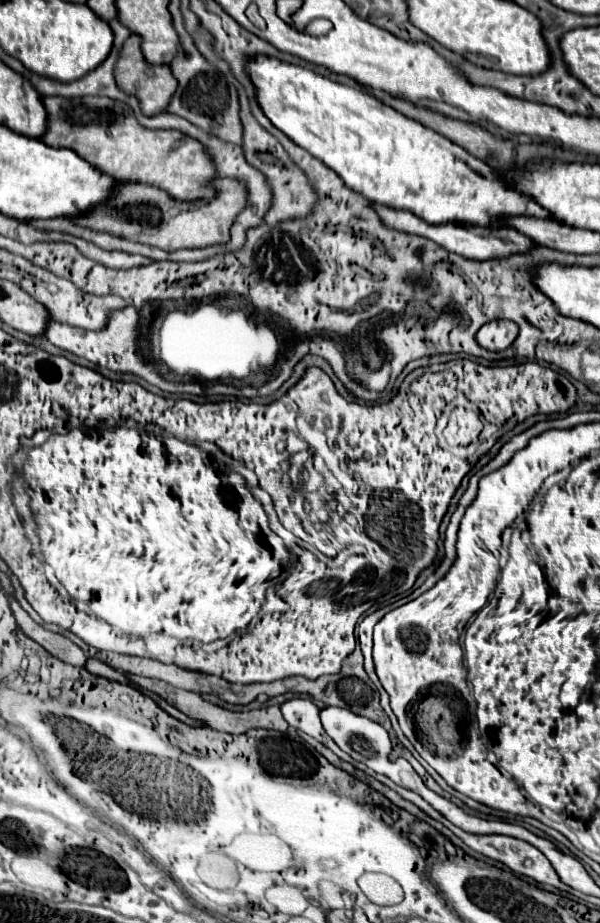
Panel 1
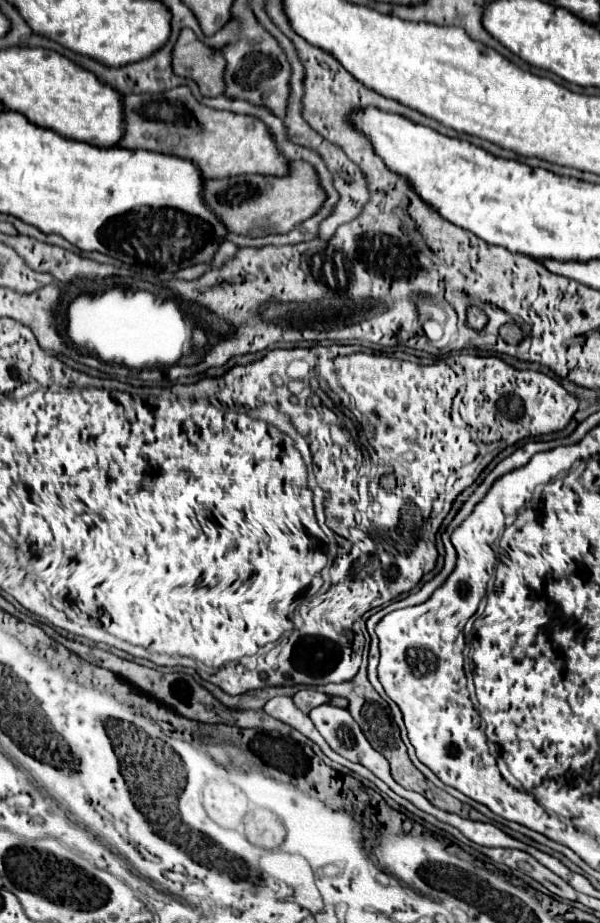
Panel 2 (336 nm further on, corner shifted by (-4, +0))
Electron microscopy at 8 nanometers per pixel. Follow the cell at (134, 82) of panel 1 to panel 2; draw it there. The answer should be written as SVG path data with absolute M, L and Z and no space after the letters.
M183 29L173 51L173 71L197 81L205 97L217 97L225 89L225 57L207 47L191 29Z

